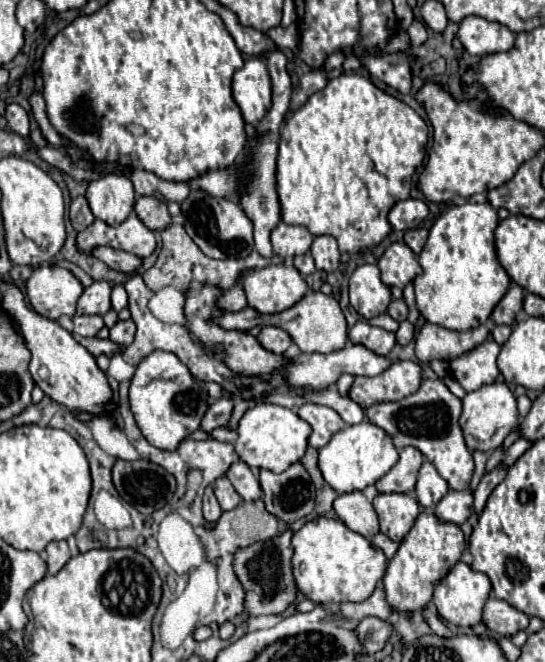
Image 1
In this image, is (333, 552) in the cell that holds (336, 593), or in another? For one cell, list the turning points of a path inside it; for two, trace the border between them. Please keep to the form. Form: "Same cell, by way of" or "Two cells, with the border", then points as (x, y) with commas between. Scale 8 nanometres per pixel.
Same cell, by way of (335, 592), (333, 562)

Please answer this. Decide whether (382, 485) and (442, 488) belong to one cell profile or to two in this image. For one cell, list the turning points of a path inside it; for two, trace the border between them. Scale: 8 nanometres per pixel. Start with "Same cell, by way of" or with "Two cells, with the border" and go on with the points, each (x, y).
Two cells, with the border (415, 492), (418, 471), (420, 470), (420, 467), (422, 466), (422, 463), (424, 463), (425, 460)

